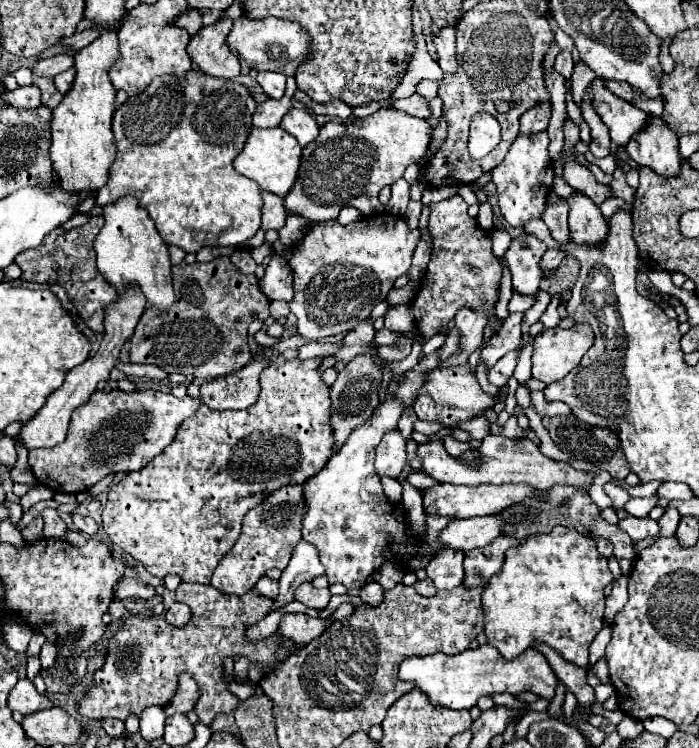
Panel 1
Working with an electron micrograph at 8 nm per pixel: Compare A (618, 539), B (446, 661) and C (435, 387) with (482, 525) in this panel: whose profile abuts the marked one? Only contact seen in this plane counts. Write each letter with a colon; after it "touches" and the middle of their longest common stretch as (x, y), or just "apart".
A: touches (501, 523)
B: apart
C: apart

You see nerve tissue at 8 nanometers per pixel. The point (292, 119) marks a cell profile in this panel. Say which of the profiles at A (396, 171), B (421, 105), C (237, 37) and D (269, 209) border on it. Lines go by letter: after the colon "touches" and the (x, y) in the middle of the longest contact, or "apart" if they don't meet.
A: touches (316, 136)
B: apart
C: apart
D: apart

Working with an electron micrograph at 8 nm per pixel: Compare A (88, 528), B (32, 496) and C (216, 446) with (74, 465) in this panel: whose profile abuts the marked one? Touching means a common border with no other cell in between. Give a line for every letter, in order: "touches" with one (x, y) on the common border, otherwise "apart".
A: apart
B: touches (47, 486)
C: touches (168, 445)

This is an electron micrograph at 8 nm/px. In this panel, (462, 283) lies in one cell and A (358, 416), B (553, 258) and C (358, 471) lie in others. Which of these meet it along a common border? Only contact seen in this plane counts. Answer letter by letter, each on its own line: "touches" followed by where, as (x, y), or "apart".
A: touches (380, 387)
B: apart
C: touches (413, 366)

